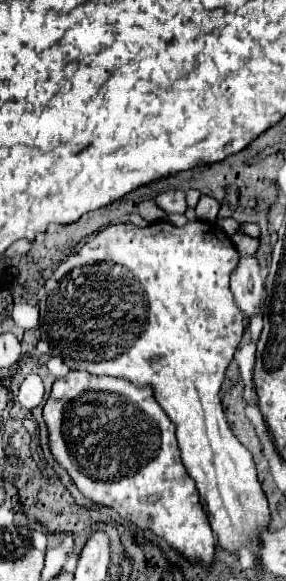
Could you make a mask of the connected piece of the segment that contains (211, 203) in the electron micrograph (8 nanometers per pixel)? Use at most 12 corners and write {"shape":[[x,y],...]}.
{"shape":[[201,196],[195,212],[201,222],[215,222],[219,204]]}

